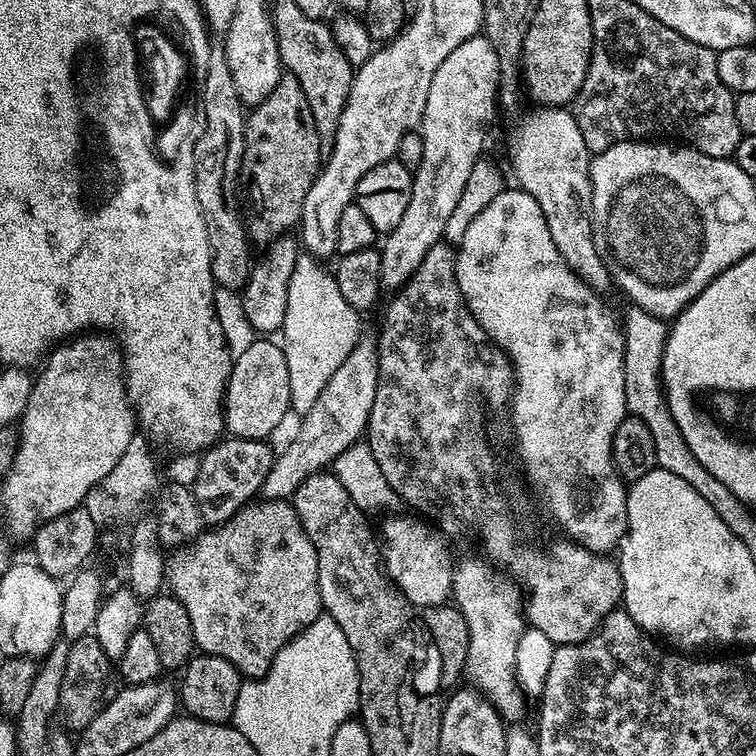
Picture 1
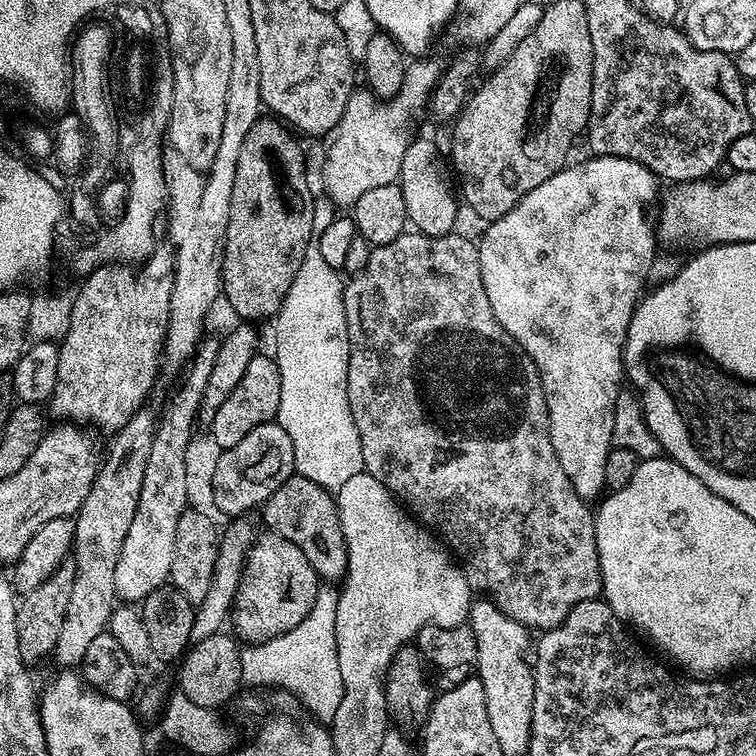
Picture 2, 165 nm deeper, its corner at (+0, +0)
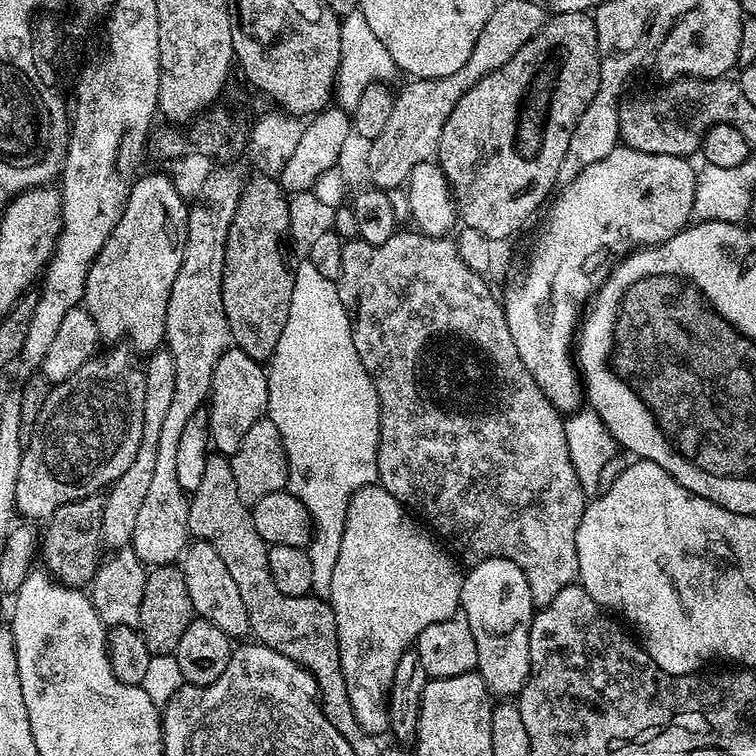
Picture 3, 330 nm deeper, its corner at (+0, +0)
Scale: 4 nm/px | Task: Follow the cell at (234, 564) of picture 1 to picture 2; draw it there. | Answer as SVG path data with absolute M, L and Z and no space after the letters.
M265 531L257 535L255 544L248 551L248 560L244 564L244 573L240 575L240 585L236 591L236 603L230 613L231 627L236 627L235 635L244 642L267 644L270 638L278 638L294 630L294 626L298 626L298 622L310 614L310 606L314 606L321 583L314 566L310 566L306 554L302 554L294 542L286 542L286 538L275 532Z

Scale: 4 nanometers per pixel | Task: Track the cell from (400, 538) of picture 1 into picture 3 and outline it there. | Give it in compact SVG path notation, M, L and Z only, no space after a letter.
M379 483L358 490L353 494L351 502L348 503L346 526L342 534L342 550L338 554L338 562L334 562L334 578L330 582L330 603L334 610L336 629L338 630L338 646L342 658L342 674L346 678L346 694L350 694L350 706L354 709L354 718L358 718L358 726L362 726L362 730L366 730L374 737L379 737L380 732L387 733L389 731L388 695L390 694L390 686L394 682L394 670L398 667L398 658L402 658L402 654L415 645L418 634L422 634L422 630L426 630L426 626L434 626L434 622L442 622L446 618L450 618L460 607L461 569L456 569L455 562L431 538L433 539L414 519L413 513L409 512L404 505L399 504L394 498L394 494L390 494L386 489L380 487Z

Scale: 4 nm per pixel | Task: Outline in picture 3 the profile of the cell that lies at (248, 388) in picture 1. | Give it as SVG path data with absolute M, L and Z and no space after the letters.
M229 346L218 358L218 366L214 366L210 403L206 408L211 447L221 456L232 457L242 446L246 430L250 430L254 422L265 419L267 410L268 373L265 365L250 358L246 350Z

